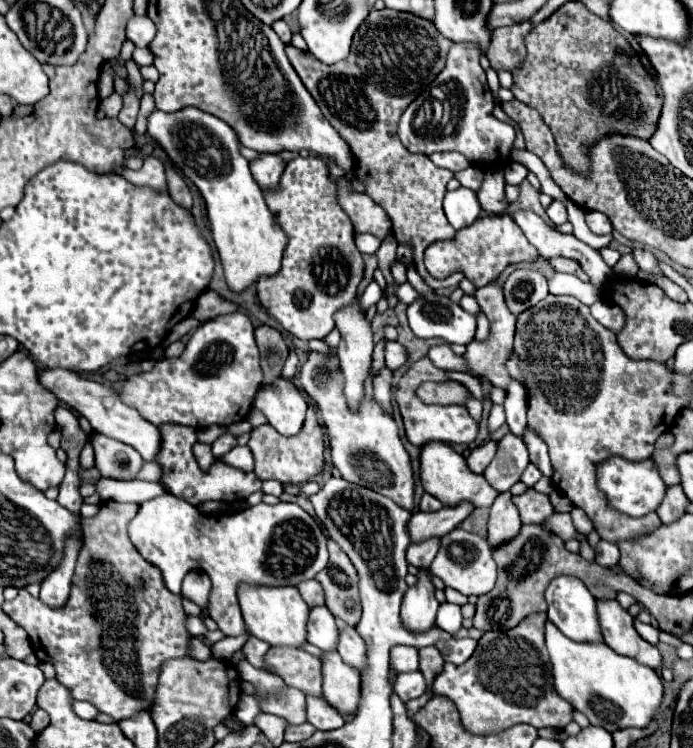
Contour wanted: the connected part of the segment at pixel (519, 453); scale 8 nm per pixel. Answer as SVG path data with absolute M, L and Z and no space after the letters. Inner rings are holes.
M506 434L498 440L496 456L484 470L484 478L494 490L506 492L520 480L520 474L528 464L530 460L524 442L512 434Z

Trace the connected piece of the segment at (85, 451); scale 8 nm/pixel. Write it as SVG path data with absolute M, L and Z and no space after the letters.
M88 436L84 448L82 448L82 454L80 454L80 466L82 468L92 468L94 466L94 450L92 450L92 436Z

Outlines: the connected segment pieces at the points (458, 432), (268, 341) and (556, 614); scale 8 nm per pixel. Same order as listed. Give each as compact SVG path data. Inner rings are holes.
M420 358L418 362L414 362L406 374L400 378L398 388L396 388L396 402L400 406L400 414L404 420L404 428L406 428L406 438L410 444L414 446L424 446L430 440L440 440L440 442L448 442L448 444L470 444L476 440L478 434L478 422L468 414L466 406L458 406L458 404L450 404L450 406L442 406L442 404L424 404L418 396L416 396L416 388L422 382L446 382L448 376L444 370L436 368L430 358Z
M258 326L254 330L254 338L260 350L260 366L264 372L262 384L266 386L266 384L272 384L280 376L282 366L288 358L288 346L282 334L270 326Z
M558 576L546 588L548 602L548 620L556 624L556 628L576 642L602 642L600 624L596 616L596 598L588 592L584 582L574 576Z

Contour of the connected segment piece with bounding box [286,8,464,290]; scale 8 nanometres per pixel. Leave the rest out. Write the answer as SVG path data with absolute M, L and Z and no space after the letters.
M390 8L372 10L360 24L360 66L356 52L350 52L340 64L326 66L310 52L300 52L292 44L286 46L290 64L310 90L324 118L356 154L356 178L364 182L366 194L390 216L396 240L414 246L414 268L432 290L458 286L464 278L462 272L456 272L444 280L436 280L424 268L424 250L438 240L452 240L456 236L456 230L448 224L442 210L446 184L452 178L452 172L436 168L428 156L408 152L398 138L396 126L406 106L422 92L422 86L426 88L440 74L450 46L452 42L448 42L432 22Z

